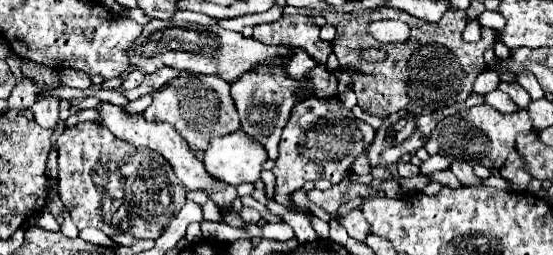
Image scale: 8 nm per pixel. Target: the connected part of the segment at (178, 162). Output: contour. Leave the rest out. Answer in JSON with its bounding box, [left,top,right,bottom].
[97,104,237,210]

